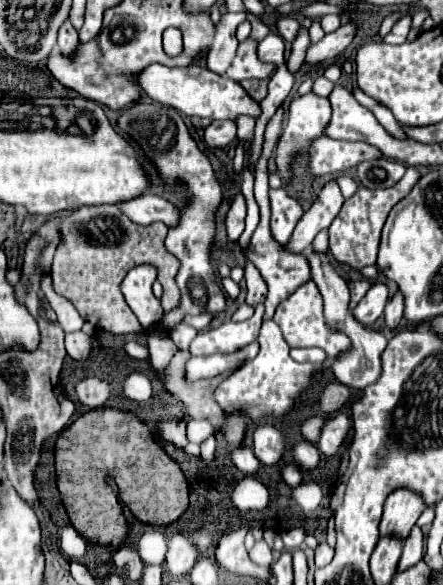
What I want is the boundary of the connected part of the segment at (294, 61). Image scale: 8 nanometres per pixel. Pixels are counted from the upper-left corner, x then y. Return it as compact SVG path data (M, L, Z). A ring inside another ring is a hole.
M300 28L302 34L298 34L298 38L294 40L292 44L292 54L290 58L286 60L286 68L290 74L296 74L304 62L304 56L306 56L306 48L310 46L310 40L308 40L308 30L306 28Z

